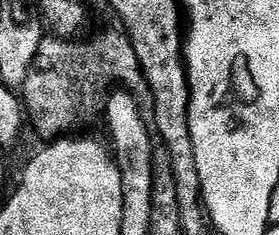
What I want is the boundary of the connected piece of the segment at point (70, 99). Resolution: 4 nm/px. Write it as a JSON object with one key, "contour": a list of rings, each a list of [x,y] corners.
{"contour":[[[116,29],[105,30],[94,38],[82,37],[80,40],[47,36],[39,44],[39,52],[23,87],[23,105],[30,119],[37,118],[37,134],[45,138],[41,140],[56,140],[68,135],[72,126],[81,126],[84,122],[91,121],[96,114],[98,117],[104,111],[105,101],[109,99],[111,91],[118,84],[131,91],[139,100],[149,98],[139,56],[135,56],[135,48],[131,48],[131,40],[125,35],[124,29]]]}

